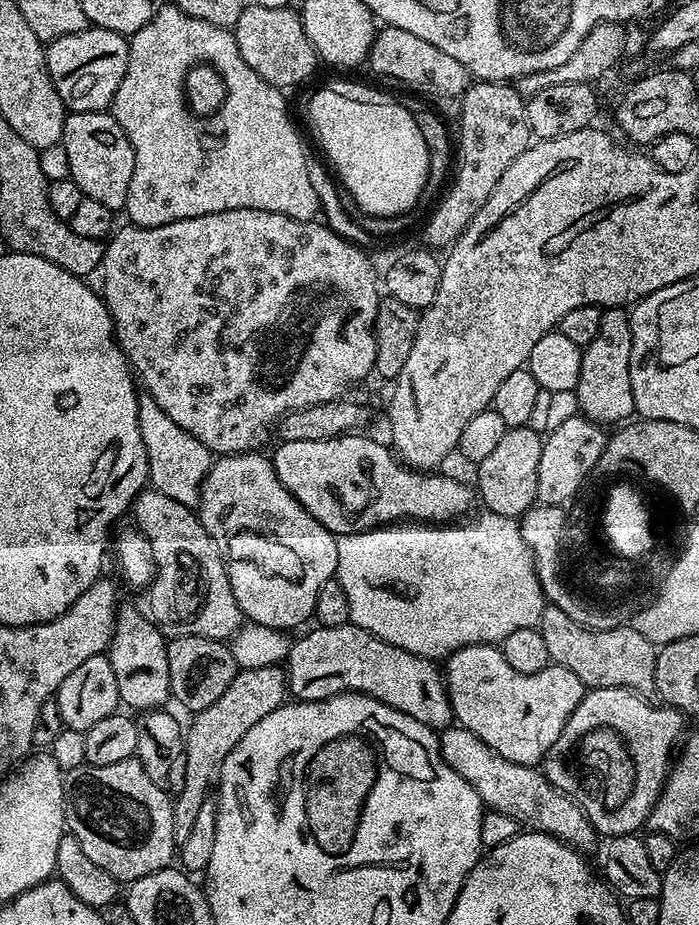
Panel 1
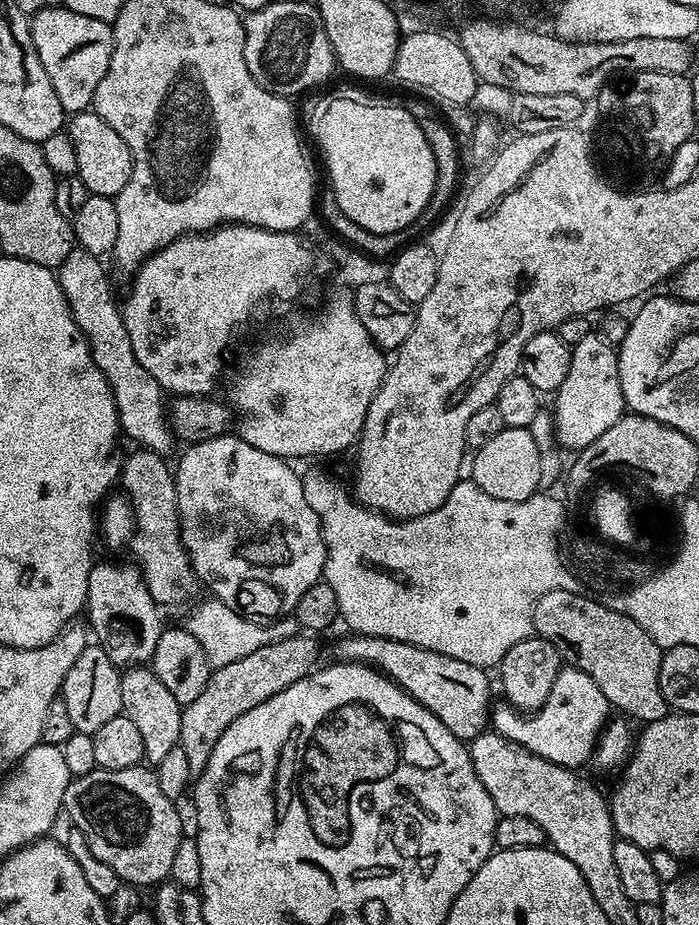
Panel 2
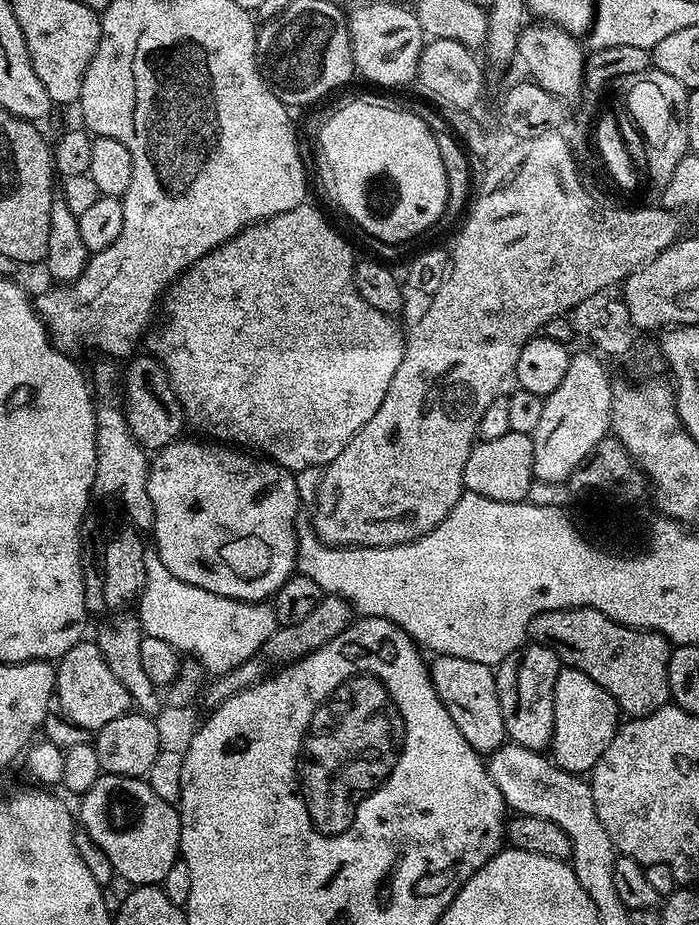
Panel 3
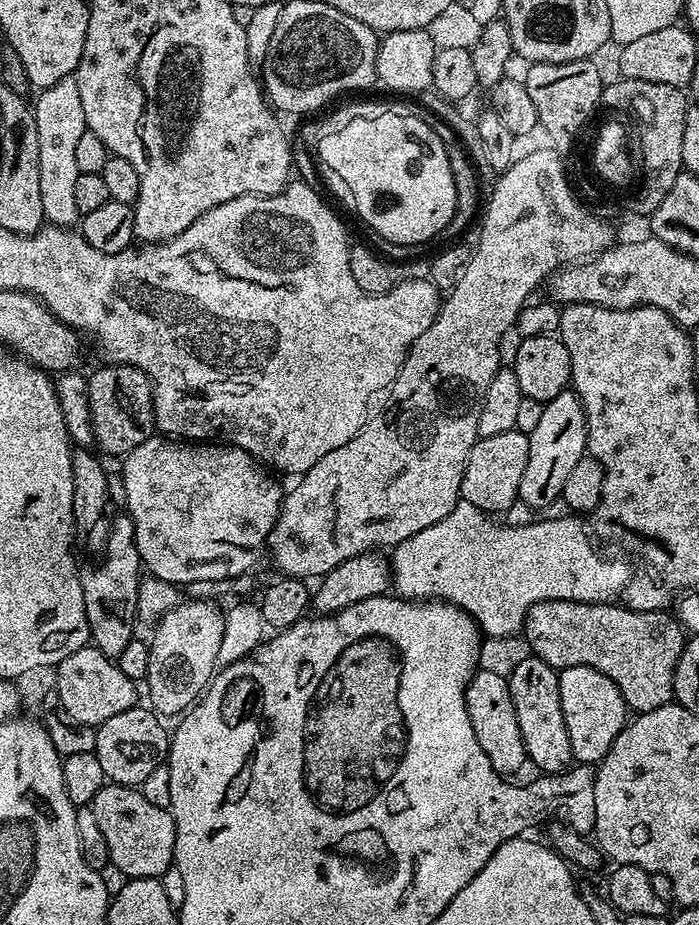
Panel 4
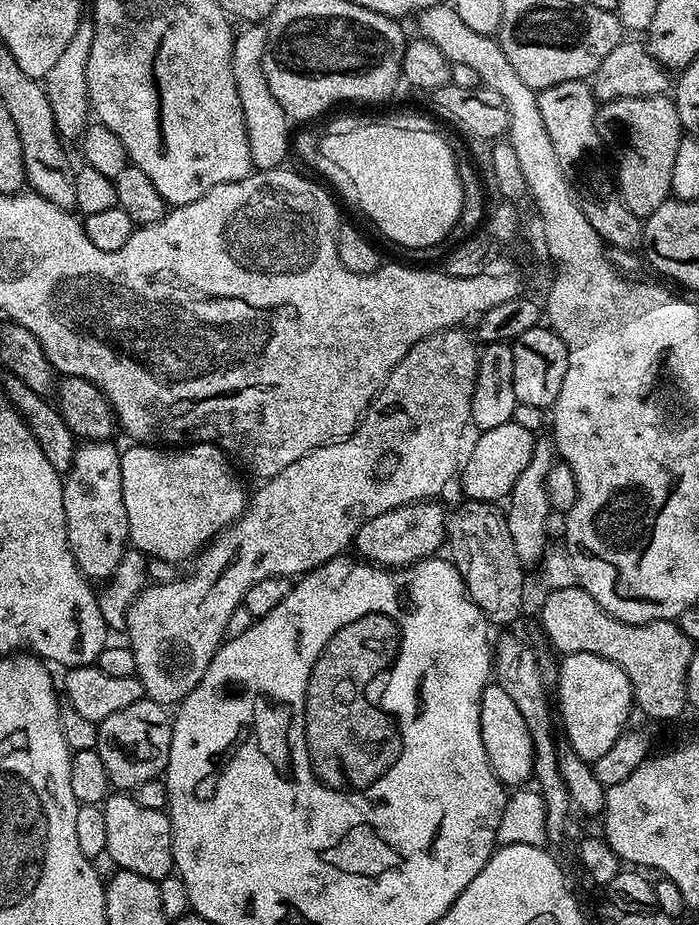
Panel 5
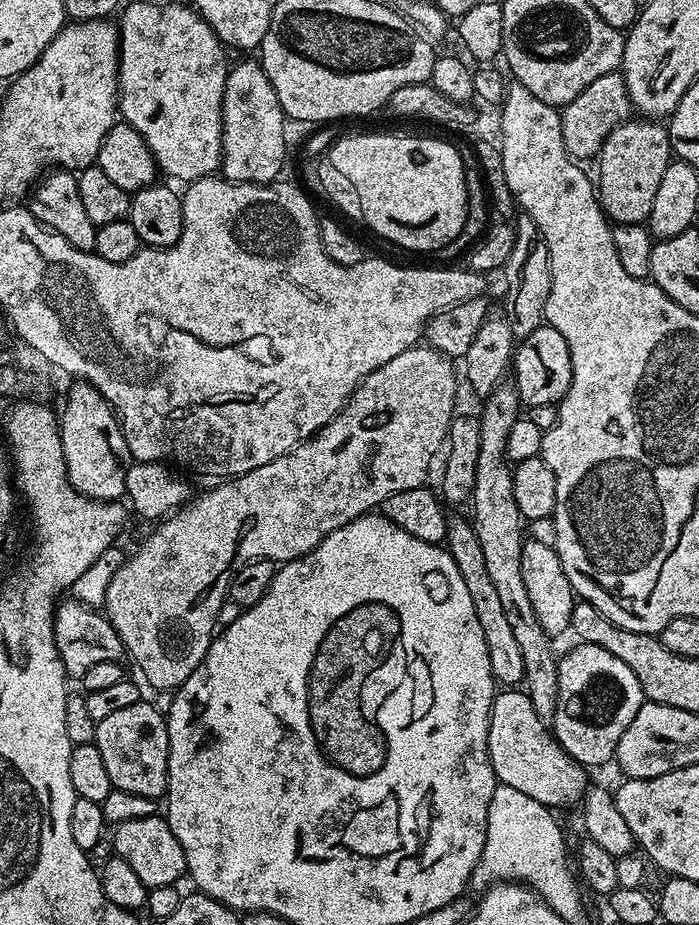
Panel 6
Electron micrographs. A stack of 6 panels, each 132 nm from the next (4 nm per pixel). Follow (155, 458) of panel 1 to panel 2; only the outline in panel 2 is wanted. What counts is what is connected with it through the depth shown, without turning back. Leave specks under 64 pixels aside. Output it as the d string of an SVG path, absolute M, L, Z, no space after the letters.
M79 246L73 247L71 254L62 262L58 270L58 279L62 294L74 314L76 325L82 330L90 346L90 354L102 370L110 390L114 394L114 406L118 410L120 431L133 440L133 445L150 452L168 454L174 443L172 425L169 421L169 409L166 407L164 389L150 378L150 373L142 367L142 362L134 355L134 346L130 346L130 334L126 334L126 322L118 296L112 293L112 284L104 273L105 261L90 254Z

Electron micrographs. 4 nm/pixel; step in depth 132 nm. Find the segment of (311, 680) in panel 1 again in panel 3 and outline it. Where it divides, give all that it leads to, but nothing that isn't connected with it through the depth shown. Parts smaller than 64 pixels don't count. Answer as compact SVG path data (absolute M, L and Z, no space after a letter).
M437 655L433 660L436 661L431 661L430 664L432 685L442 706L446 706L450 718L454 718L454 726L462 730L462 738L470 742L475 752L481 754L495 752L506 740L502 706L498 706L495 671L489 665L470 662L466 658Z

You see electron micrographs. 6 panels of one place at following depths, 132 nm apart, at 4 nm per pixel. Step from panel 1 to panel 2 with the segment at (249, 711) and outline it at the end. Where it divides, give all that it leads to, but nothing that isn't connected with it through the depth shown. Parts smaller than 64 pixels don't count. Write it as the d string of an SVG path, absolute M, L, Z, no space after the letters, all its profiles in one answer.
M299 634L271 641L244 658L213 671L212 677L206 682L206 690L202 690L194 702L182 708L179 745L186 754L192 778L202 774L206 762L210 760L210 750L214 750L218 738L222 738L222 730L226 730L234 718L246 714L246 710L254 710L254 706L266 702L266 698L274 698L274 694L286 690L286 686L294 686L294 682L313 672L318 664L316 659L320 656L320 644L316 640L319 639Z

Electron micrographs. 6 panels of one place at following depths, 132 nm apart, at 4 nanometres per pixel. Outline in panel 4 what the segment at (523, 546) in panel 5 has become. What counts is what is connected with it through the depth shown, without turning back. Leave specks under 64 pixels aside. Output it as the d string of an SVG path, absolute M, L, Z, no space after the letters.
M575 391L559 392L553 400L544 404L542 419L538 421L538 426L534 426L534 430L528 433L528 441L530 442L530 458L526 458L526 470L522 474L519 503L521 505L529 504L532 508L548 508L555 500L559 501L563 497L566 478L570 478L574 466L578 466L578 462L585 456L588 447L586 414Z

